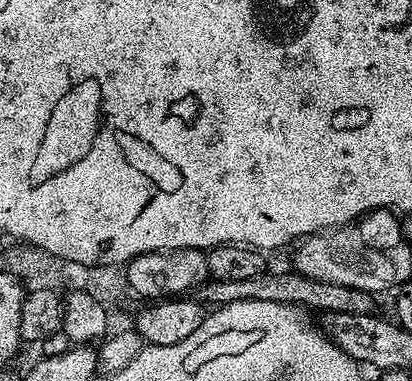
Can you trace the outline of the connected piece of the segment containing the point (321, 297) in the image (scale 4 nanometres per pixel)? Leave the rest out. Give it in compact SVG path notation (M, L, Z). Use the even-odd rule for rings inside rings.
M266 271L259 275L251 275L251 279L227 279L226 281L206 279L203 284L197 286L195 297L196 300L209 307L230 305L236 301L258 301L259 303L296 305L306 311L312 311L314 314L322 313L322 315L330 313L367 315L374 312L374 294L355 287L343 287L339 283L323 283L323 279L311 279L296 271L288 272L272 273L272 271Z

